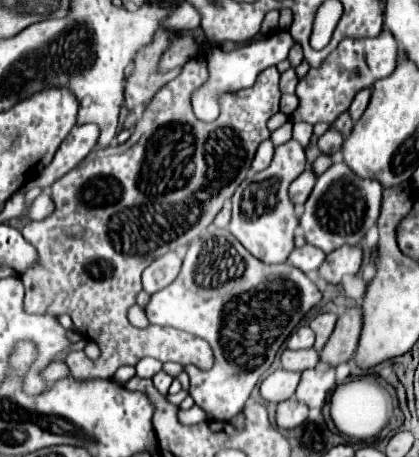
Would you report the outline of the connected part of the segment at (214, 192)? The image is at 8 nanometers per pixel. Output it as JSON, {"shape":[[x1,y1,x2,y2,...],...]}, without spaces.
{"shape":[[198,54,184,65,179,76,154,94,142,118,136,122,132,138,124,144,90,152,72,172,66,174,66,178,60,178,52,186,50,194,56,204,54,214,40,222,28,222,22,230,24,238,36,246,38,252,38,266,30,266,30,270,22,274,26,288,24,310,28,314,54,314,56,318,60,314,68,314,76,330,100,346,100,356,96,360,78,356,78,360,68,362,68,368,76,378,112,378,120,366,134,366,146,356,152,356,160,362,178,362,182,366,194,364,202,370,210,370,214,364,214,356,206,340,172,328,164,328,164,334,158,326,134,328,126,318,128,308,136,304,136,296,142,290,140,276,144,268,170,252,172,246,176,250,178,246,188,244,212,224,216,214,222,210,222,204,234,194,250,170,250,162,258,144,270,138,266,122,278,112,278,102,282,96,278,86,280,72,276,66,266,68,252,88,236,94,224,94,222,112,210,124,196,120,190,106,190,92,206,82,206,78,206,58,204,54]]}

